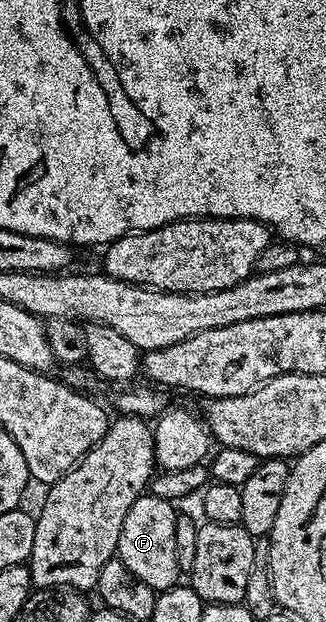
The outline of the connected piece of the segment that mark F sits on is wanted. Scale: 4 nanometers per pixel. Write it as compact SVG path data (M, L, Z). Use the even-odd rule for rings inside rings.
M144 493L129 508L129 516L125 516L125 524L121 524L121 540L117 556L141 580L149 584L155 591L173 588L180 581L181 571L177 564L177 510L165 498Z

